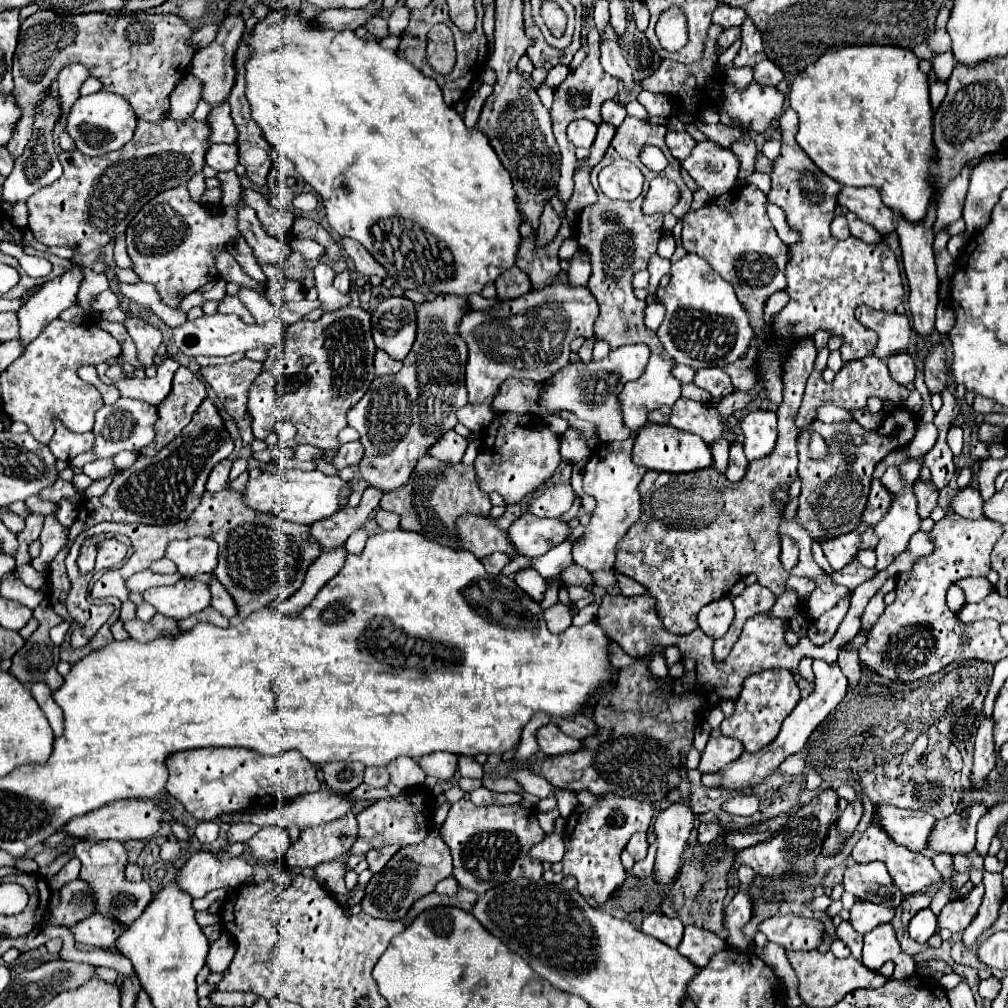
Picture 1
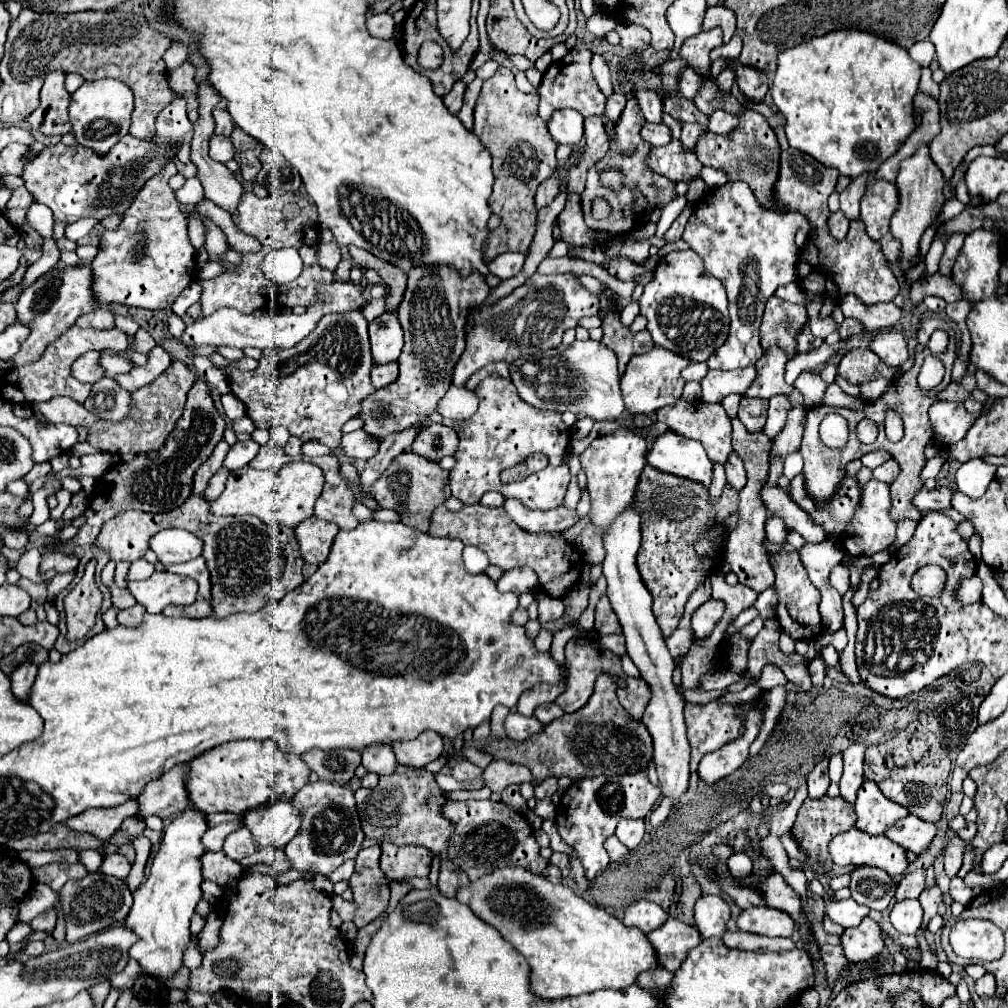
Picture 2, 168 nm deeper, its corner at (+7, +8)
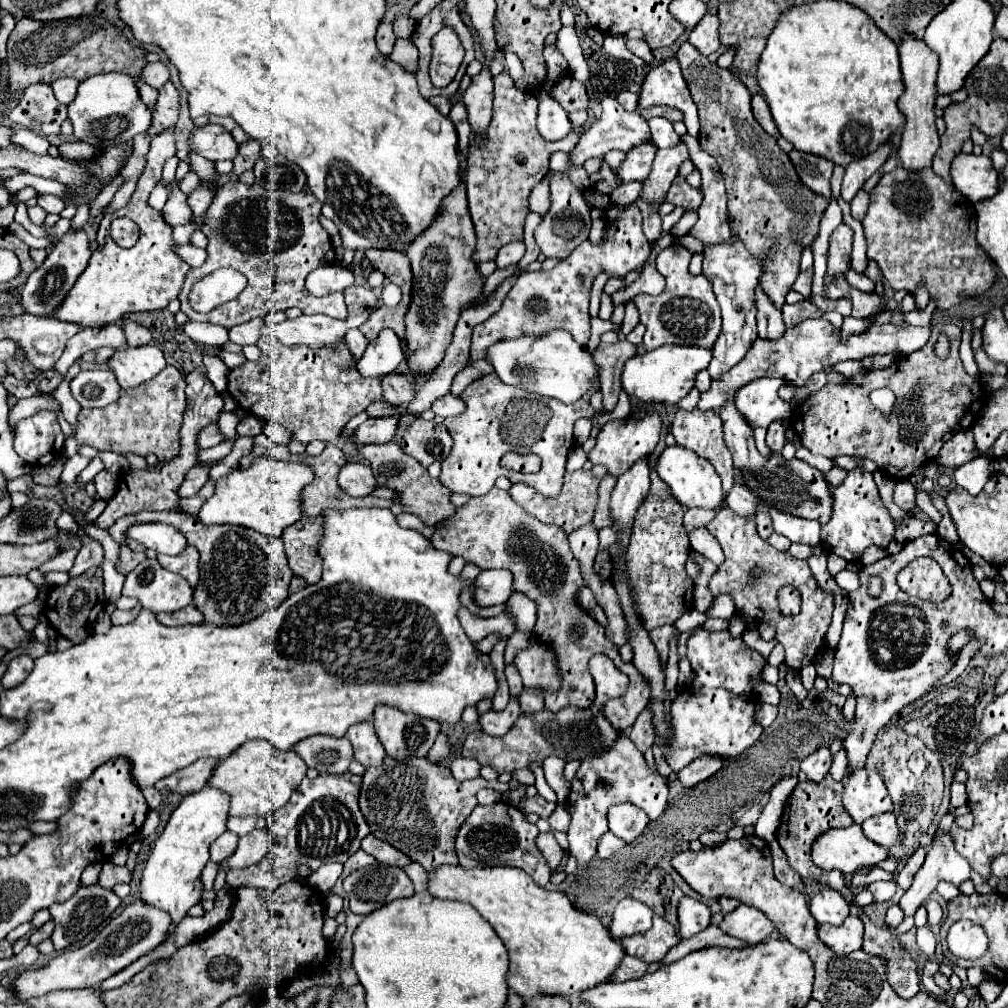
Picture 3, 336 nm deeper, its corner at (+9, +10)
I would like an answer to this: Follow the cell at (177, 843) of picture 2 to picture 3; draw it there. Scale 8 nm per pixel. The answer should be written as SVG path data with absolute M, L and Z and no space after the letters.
M207 785L201 791L193 791L183 797L169 823L165 825L163 835L151 849L141 877L141 899L173 915L171 931L187 915L187 909L201 901L203 885L199 881L199 875L203 865L209 861L209 845L227 831L227 819L229 795Z

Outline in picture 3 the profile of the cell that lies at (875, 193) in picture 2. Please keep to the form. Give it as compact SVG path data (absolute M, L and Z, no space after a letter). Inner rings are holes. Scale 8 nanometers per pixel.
M901 165L893 169L891 173L885 173L877 187L869 193L871 203L867 209L867 215L863 219L865 239L867 239L867 259L875 261L881 269L885 285L889 285L893 291L907 291L915 293L917 287L923 283L929 291L929 297L937 307L941 307L941 301L947 301L947 309L965 303L967 299L983 295L987 289L991 289L991 259L989 255L977 245L975 241L975 207L945 179L933 173L933 169L921 169L921 171L907 171ZM961 257L963 265L953 267L951 259Z

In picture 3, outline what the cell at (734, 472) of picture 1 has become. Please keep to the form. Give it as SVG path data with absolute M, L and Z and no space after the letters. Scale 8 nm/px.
M737 483L727 493L727 507L741 517L753 517L759 511L759 503L749 493L749 489L745 489L745 485L737 485Z

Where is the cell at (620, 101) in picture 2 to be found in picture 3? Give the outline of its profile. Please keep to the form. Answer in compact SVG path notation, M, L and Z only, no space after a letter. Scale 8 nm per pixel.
M623 91L617 99L621 101L621 105L623 105L627 111L635 111L635 109L637 109L637 103L639 103L639 95L637 95L637 93Z

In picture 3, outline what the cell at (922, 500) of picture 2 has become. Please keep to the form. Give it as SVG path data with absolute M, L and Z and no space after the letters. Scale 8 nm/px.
M909 479L897 481L893 501L895 501L895 505L899 505L905 511L911 511L915 507L915 487L913 487L913 483Z

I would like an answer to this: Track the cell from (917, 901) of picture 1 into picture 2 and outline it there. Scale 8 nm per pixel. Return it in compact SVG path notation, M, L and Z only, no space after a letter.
M923 871L907 873L907 875L901 879L901 883L897 885L895 899L897 899L897 901L903 901L903 899L917 899L923 889L925 889L925 873L923 873Z

